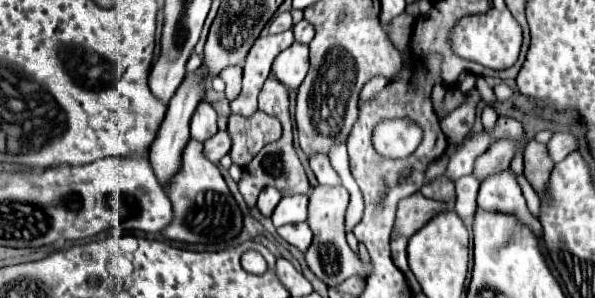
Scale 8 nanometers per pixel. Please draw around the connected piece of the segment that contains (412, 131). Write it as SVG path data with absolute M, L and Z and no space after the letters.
M410 118L382 120L372 130L374 150L384 158L406 158L422 142L422 128Z

